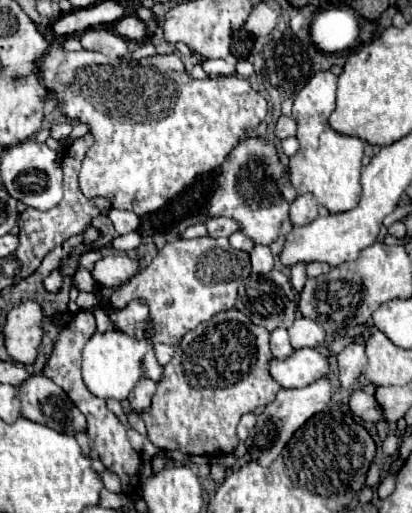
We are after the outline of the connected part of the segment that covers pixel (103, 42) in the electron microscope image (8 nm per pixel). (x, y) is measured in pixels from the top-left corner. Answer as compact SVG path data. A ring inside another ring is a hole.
M89 29L81 35L83 49L99 51L107 57L125 57L129 53L127 41L119 35L113 35L111 29Z

